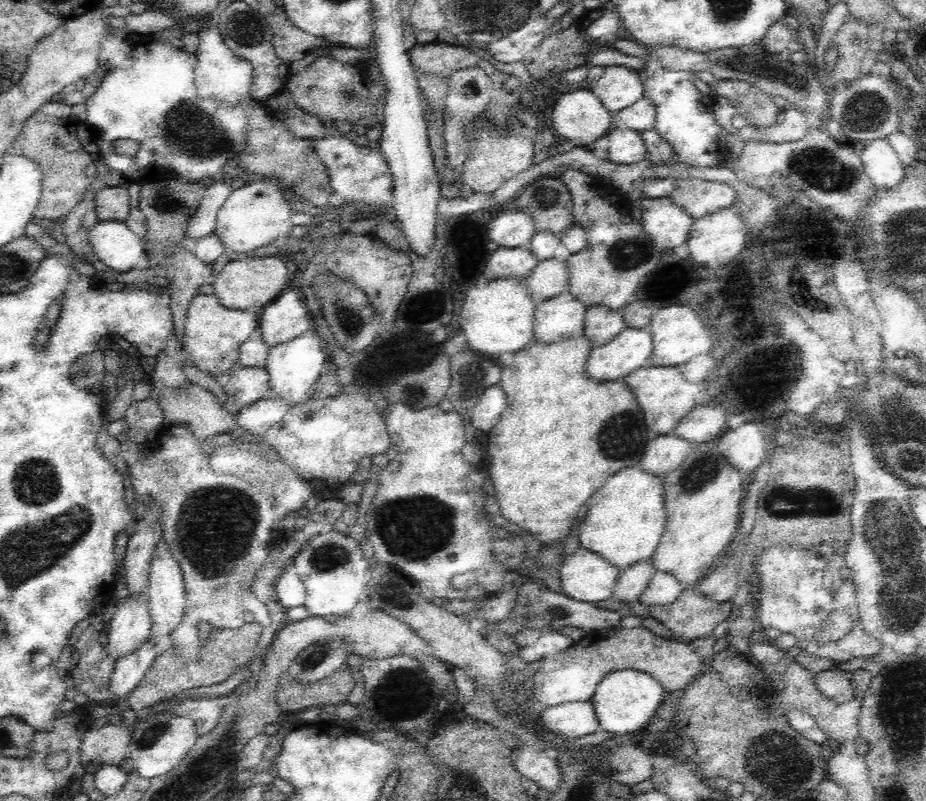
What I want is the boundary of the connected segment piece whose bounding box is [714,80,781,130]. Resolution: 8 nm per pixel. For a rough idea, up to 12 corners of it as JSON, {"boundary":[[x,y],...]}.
{"boundary":[[717,80],[748,125],[764,130],[781,118],[772,96],[743,80]]}

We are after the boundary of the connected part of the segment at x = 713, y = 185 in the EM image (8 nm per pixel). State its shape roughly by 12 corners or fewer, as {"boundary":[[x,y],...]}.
{"boundary":[[678,178],[669,196],[697,219],[732,207],[723,182]]}

